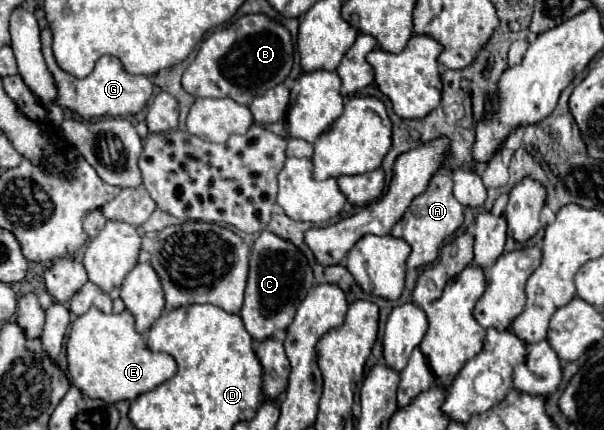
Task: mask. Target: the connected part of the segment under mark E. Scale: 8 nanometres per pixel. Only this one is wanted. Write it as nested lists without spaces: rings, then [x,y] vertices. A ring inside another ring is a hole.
[[[90,308],[84,316],[78,316],[70,326],[66,358],[70,382],[84,396],[108,404],[134,400],[176,374],[176,360],[164,352],[156,354],[148,350],[144,338],[134,328],[134,316],[128,310],[120,314],[102,314],[100,310]]]

